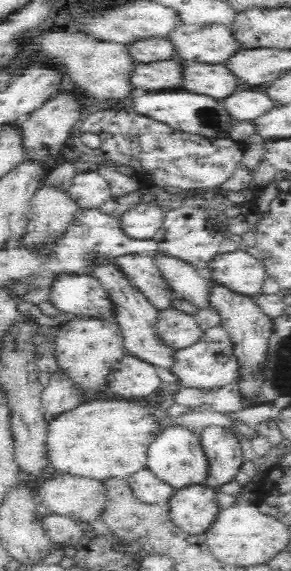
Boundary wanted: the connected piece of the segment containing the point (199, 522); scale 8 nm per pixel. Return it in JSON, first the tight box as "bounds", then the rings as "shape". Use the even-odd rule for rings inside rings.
{"bounds":[169,486,226,538],"shape":[[[211,486],[183,488],[169,500],[172,522],[194,538],[208,534],[226,494]]]}

